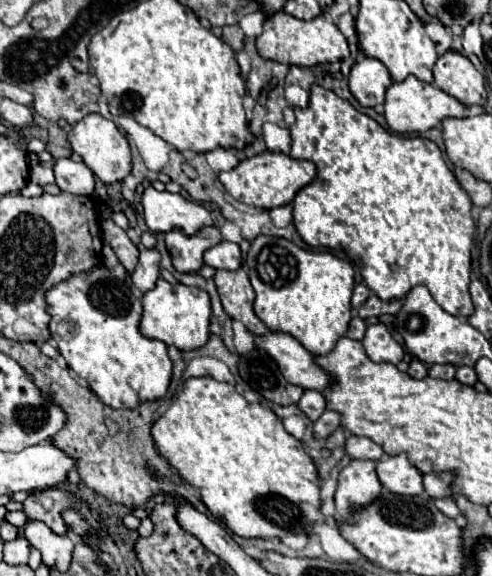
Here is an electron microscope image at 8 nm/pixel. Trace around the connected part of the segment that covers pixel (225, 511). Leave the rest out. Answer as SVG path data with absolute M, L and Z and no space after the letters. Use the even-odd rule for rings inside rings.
M195 377L195 379L187 379L183 381L183 391L171 399L167 411L163 415L157 417L155 425L151 427L151 435L153 435L153 441L155 441L155 447L157 451L161 453L161 457L165 457L169 461L169 465L189 483L189 485L195 485L199 495L201 495L201 501L207 505L207 509L221 521L225 523L235 535L241 535L241 537L277 537L281 539L283 535L287 533L311 533L313 525L315 523L321 523L325 521L323 513L319 511L319 477L317 477L317 467L313 463L313 459L305 453L301 441L297 441L293 435L289 435L281 423L281 419L267 407L259 405L259 403L249 403L245 401L243 395L239 395L235 391L235 385L229 385L229 383L221 383L213 377Z

